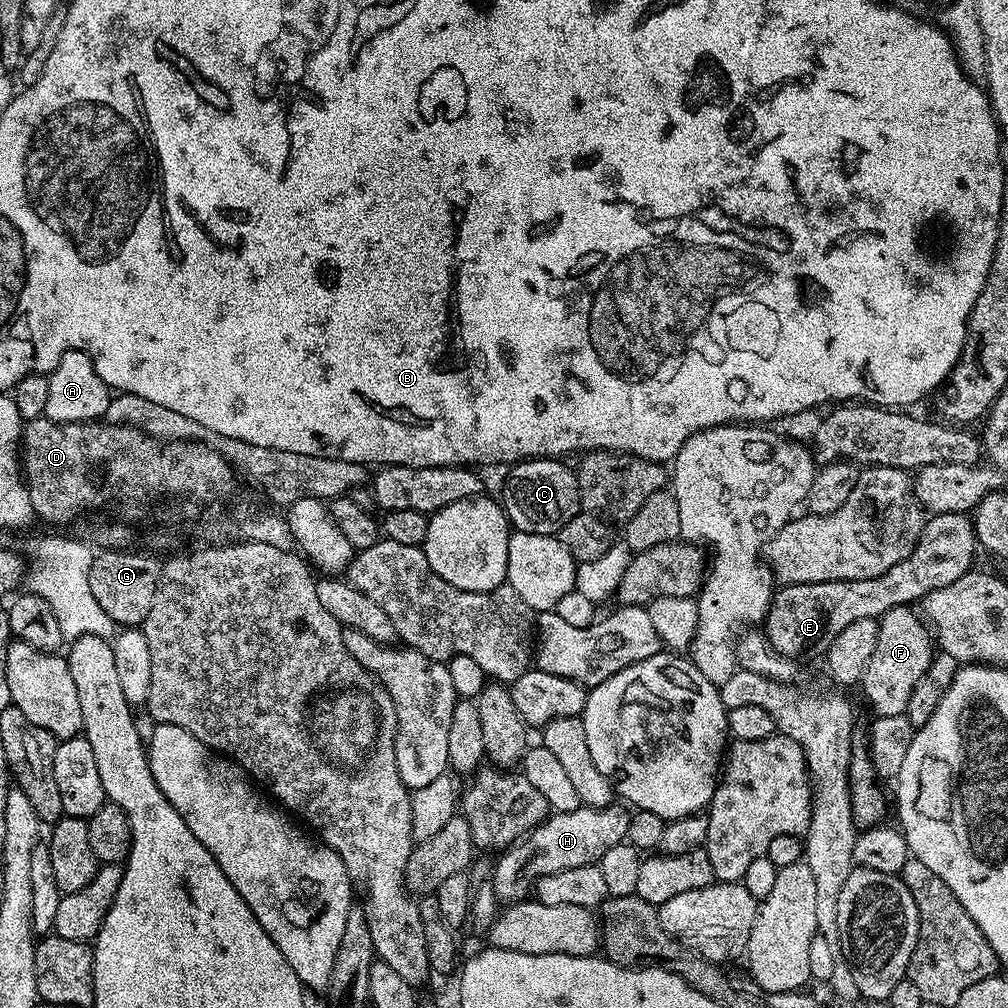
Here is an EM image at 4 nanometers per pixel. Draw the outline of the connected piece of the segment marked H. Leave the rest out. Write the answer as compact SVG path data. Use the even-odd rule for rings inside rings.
M581 806L573 812L552 812L527 836L499 853L500 861L495 861L490 877L491 883L496 883L497 894L504 902L523 901L543 876L558 874L558 870L570 870L574 866L595 864L606 850L610 850L610 846L625 843L629 813L616 807Z

